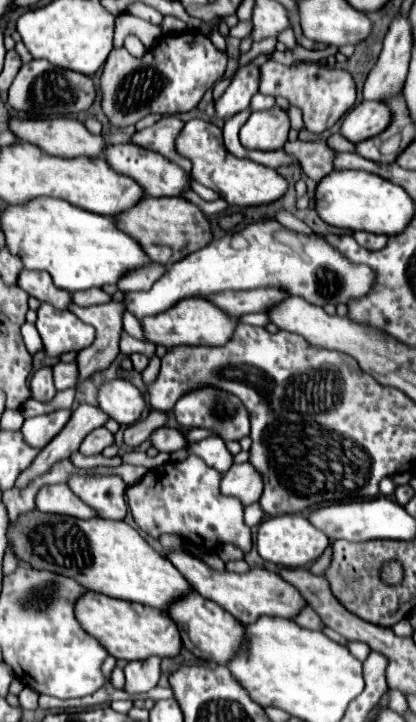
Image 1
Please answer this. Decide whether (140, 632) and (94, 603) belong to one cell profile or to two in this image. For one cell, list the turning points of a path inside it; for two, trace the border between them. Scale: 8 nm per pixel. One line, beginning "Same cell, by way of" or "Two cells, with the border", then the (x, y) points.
Same cell, by way of (134, 632)

